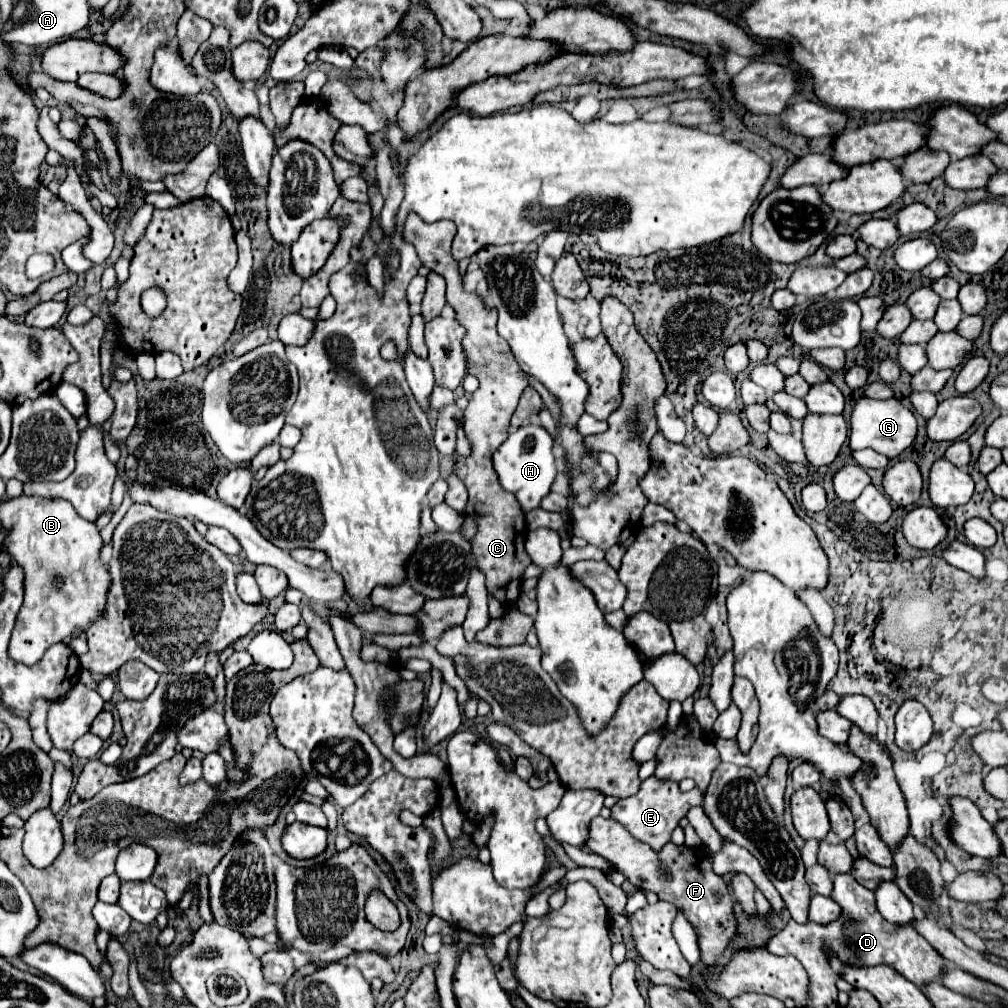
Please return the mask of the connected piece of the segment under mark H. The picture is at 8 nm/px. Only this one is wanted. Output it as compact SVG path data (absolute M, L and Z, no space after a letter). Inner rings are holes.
M524 425L518 431L510 433L510 437L498 447L498 451L492 457L494 471L498 475L500 485L506 491L516 495L516 499L524 511L538 507L542 497L548 495L550 485L554 483L556 463L554 463L554 455L552 455L552 443L554 441L544 427Z

